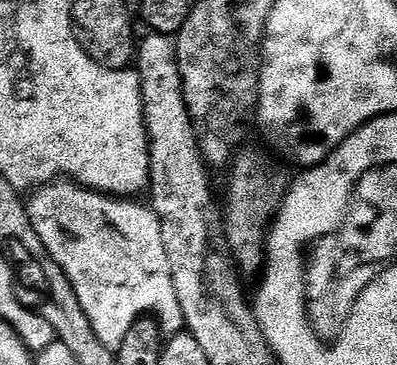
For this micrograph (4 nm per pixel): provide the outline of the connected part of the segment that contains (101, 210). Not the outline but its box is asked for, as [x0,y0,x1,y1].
[28,183,184,345]

